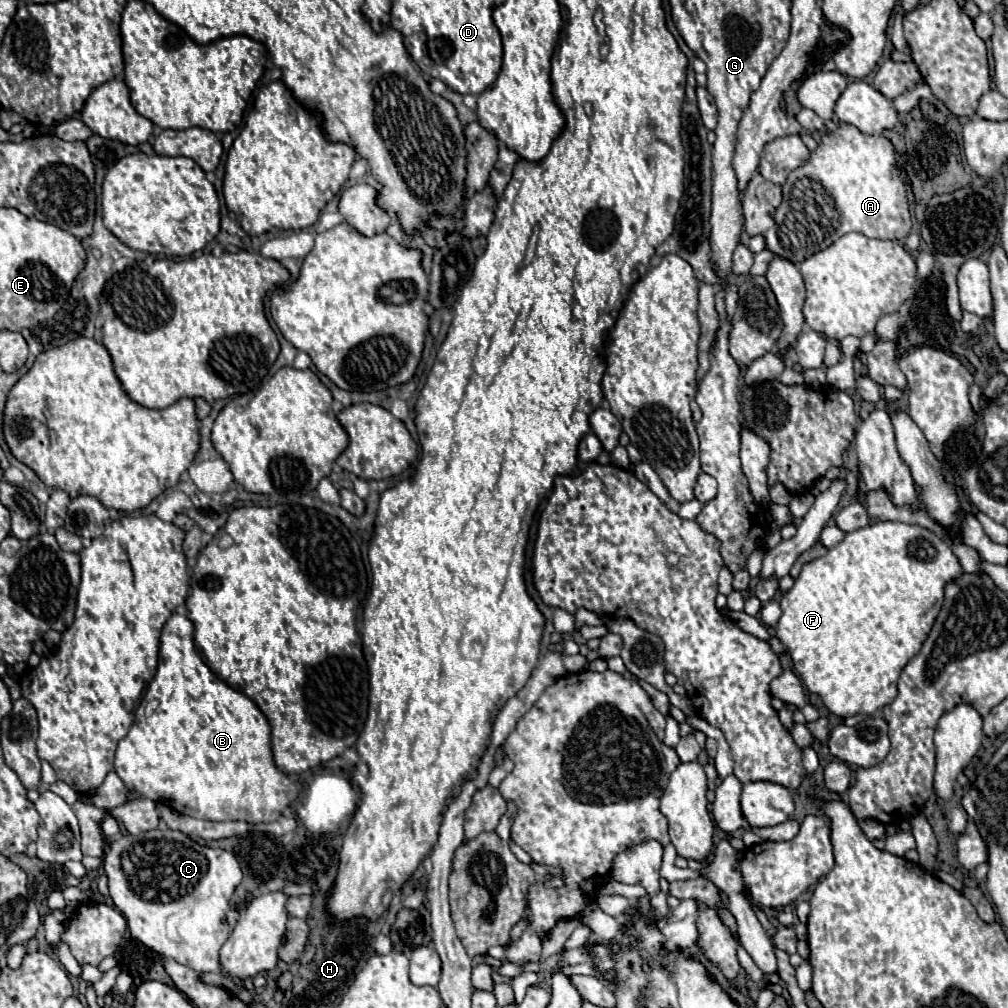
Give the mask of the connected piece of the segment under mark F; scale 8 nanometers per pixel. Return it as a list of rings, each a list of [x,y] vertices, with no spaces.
[[[879,521],[875,525],[867,525],[863,529],[851,531],[845,535],[845,539],[831,547],[823,557],[813,559],[809,563],[803,565],[799,577],[795,579],[795,585],[783,593],[779,597],[781,603],[781,619],[777,621],[775,627],[775,635],[781,639],[781,643],[787,647],[787,653],[793,659],[793,673],[797,677],[801,677],[801,683],[809,689],[809,693],[815,693],[821,697],[821,701],[825,703],[825,707],[837,715],[837,717],[853,717],[853,715],[873,715],[875,711],[883,709],[887,703],[891,703],[897,695],[897,679],[901,669],[907,665],[907,661],[911,657],[915,657],[919,653],[919,647],[923,645],[923,639],[927,639],[939,611],[943,605],[943,589],[945,583],[949,583],[951,579],[959,577],[963,573],[959,559],[955,557],[955,553],[951,551],[951,547],[947,543],[943,543],[935,533],[919,527],[919,525],[909,525],[909,523],[897,523],[897,521]]]

